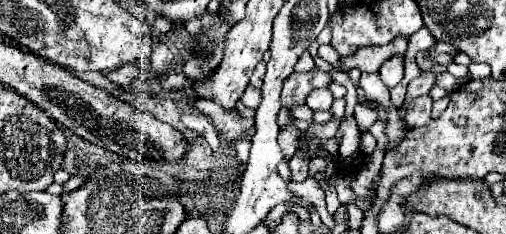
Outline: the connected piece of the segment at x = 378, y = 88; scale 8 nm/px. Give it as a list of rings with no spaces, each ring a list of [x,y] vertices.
[[[362,74],[360,78],[360,86],[364,90],[364,96],[366,98],[378,98],[380,106],[386,110],[386,104],[390,104],[390,94],[388,94],[388,88],[384,86],[384,82],[380,80],[378,74]]]

